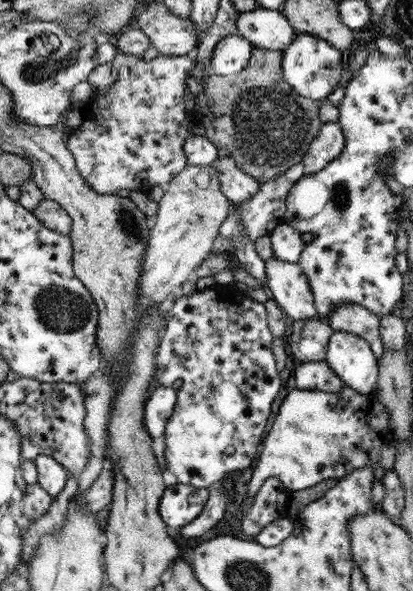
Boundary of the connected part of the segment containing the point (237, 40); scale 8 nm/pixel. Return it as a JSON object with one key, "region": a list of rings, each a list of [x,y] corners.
{"region":[[[240,34],[226,36],[214,46],[210,73],[225,77],[238,74],[248,64],[253,47],[253,44]]]}

